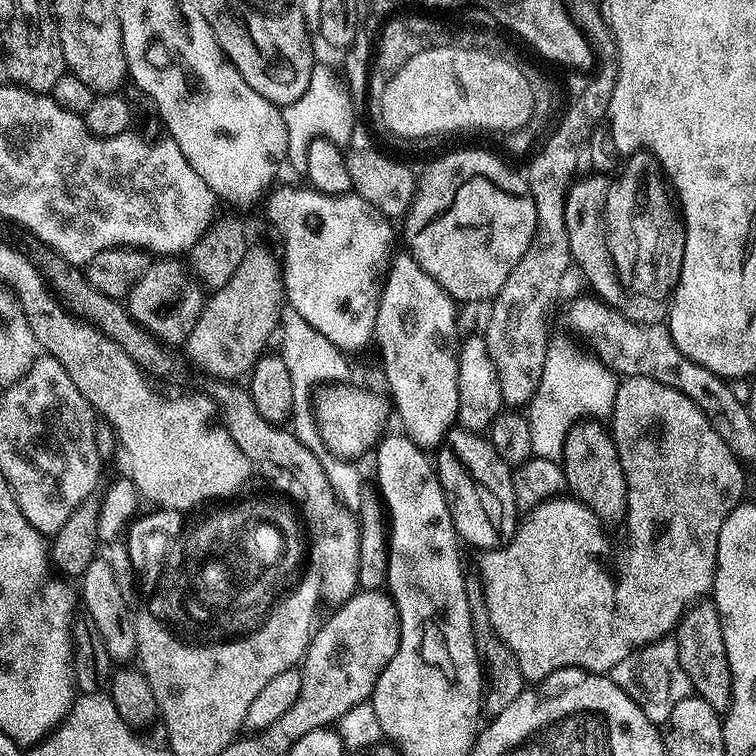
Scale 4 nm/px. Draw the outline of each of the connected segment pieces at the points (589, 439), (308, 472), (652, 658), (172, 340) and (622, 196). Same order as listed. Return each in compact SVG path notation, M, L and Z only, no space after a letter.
M585 418L571 428L564 439L562 467L567 491L586 505L601 522L611 526L615 520L616 523L623 521L628 510L628 491L611 431L600 424L603 423L599 419Z
M215 378L205 379L204 392L209 401L214 405L215 415L219 423L224 425L225 430L234 438L234 446L246 454L252 471L258 477L269 480L277 493L286 494L287 499L298 509L299 515L304 515L303 523L306 525L306 540L310 545L310 556L312 552L312 564L320 578L320 594L325 601L328 600L332 606L339 606L353 596L358 591L358 558L360 557L360 538L357 525L353 517L345 511L344 507L336 500L332 493L330 483L327 482L326 472L323 470L316 454L312 453L298 442L298 438L287 427L277 426L262 418L254 406L254 398L249 394L247 387L243 383L231 380L218 380Z
M672 636L628 655L608 675L639 706L652 724L657 726L665 725L677 703L691 693L689 678L678 659L677 642Z
M180 258L153 259L150 270L138 278L126 298L126 307L141 326L169 346L180 346L194 330L206 301L206 292L191 267Z
M646 150L635 152L625 161L625 168L621 170L617 176L600 176L604 174L584 174L579 177L568 187L568 196L564 202L564 218L566 220L566 234L570 238L570 250L572 251L573 265L582 275L588 279L588 284L593 293L599 299L603 300L609 308L618 311L626 317L638 324L654 324L657 323L658 316L652 312L639 312L639 308L643 304L660 304L669 299L676 291L676 284L680 280L680 271L682 270L682 262L684 261L684 221L681 213L678 211L677 201L674 199L673 193L670 191L669 181L666 179L663 168L657 162L655 156Z

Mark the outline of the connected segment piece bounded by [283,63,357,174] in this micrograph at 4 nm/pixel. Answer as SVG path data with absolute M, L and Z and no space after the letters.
M317 63L310 74L310 82L306 90L292 104L283 109L286 138L288 139L288 155L286 164L289 164L297 174L306 170L306 150L314 138L321 136L330 142L341 146L347 145L352 131L356 128L357 113L352 107L352 100L345 91L336 90L336 80L326 65Z

